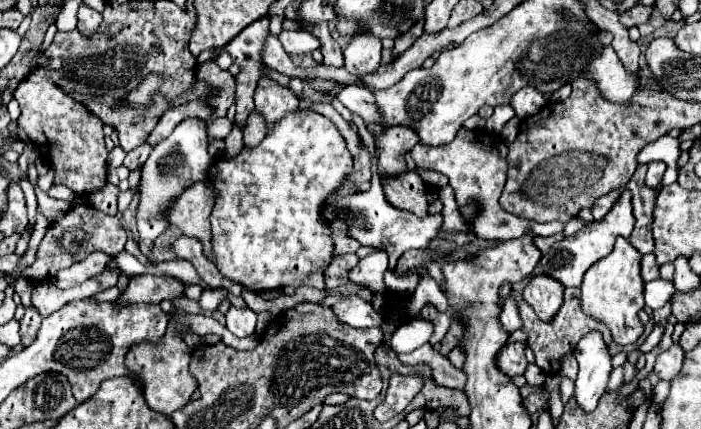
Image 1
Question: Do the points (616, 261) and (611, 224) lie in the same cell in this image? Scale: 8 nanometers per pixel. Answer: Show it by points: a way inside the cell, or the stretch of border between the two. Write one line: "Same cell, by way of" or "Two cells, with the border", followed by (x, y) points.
Two cells, with the border (597, 263), (602, 257), (606, 257), (606, 255), (609, 255), (614, 250), (618, 237), (622, 236), (624, 239), (629, 240)

